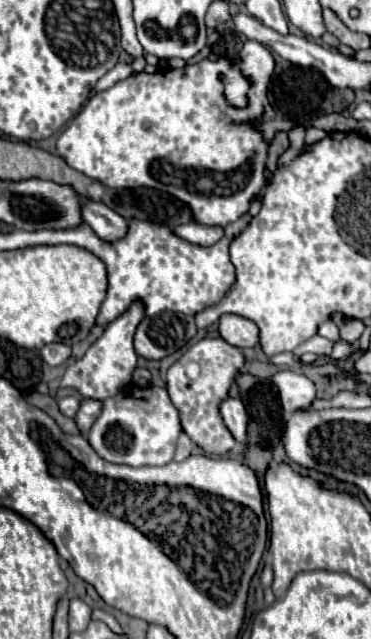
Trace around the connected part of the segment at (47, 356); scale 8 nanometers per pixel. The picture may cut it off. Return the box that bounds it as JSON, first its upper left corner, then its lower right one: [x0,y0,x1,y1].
[41,344,71,366]

